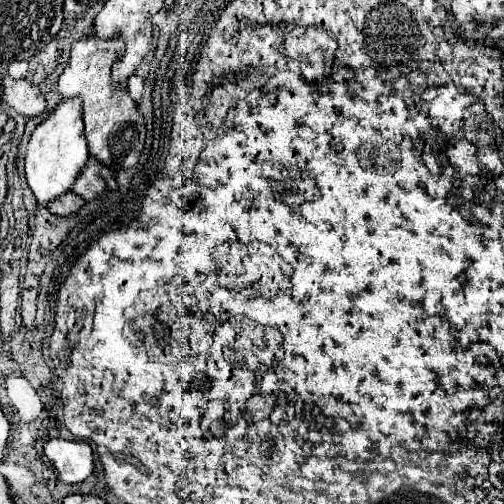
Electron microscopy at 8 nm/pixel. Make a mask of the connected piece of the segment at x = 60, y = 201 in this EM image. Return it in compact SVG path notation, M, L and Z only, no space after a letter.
M66 193L64 197L58 197L56 201L52 201L52 205L48 205L48 209L58 215L58 217L70 217L74 213L78 213L78 209L84 205L84 199L74 195L74 193Z

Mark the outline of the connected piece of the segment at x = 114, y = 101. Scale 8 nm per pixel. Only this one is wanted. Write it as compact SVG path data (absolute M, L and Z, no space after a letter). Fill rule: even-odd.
M96 35L82 37L80 41L72 43L70 61L58 81L62 99L82 99L86 127L84 135L88 139L90 155L114 173L130 169L138 163L146 139L144 117L138 111L136 103L130 99L128 91L124 89L124 93L116 93L116 89L112 89L110 67L116 61L116 57L120 57L120 53L124 53L124 45L120 45L120 41L100 41Z

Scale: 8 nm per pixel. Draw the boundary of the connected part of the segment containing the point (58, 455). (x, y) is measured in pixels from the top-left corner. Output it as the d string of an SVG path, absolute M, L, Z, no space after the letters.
M50 439L44 445L48 461L54 465L56 475L62 483L76 485L86 481L94 471L94 453L86 441Z

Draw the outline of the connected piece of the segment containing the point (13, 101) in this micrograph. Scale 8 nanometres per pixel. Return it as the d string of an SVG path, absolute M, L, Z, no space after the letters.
M12 77L2 79L4 101L24 117L38 117L46 111L46 99L40 89L24 79L16 81Z

